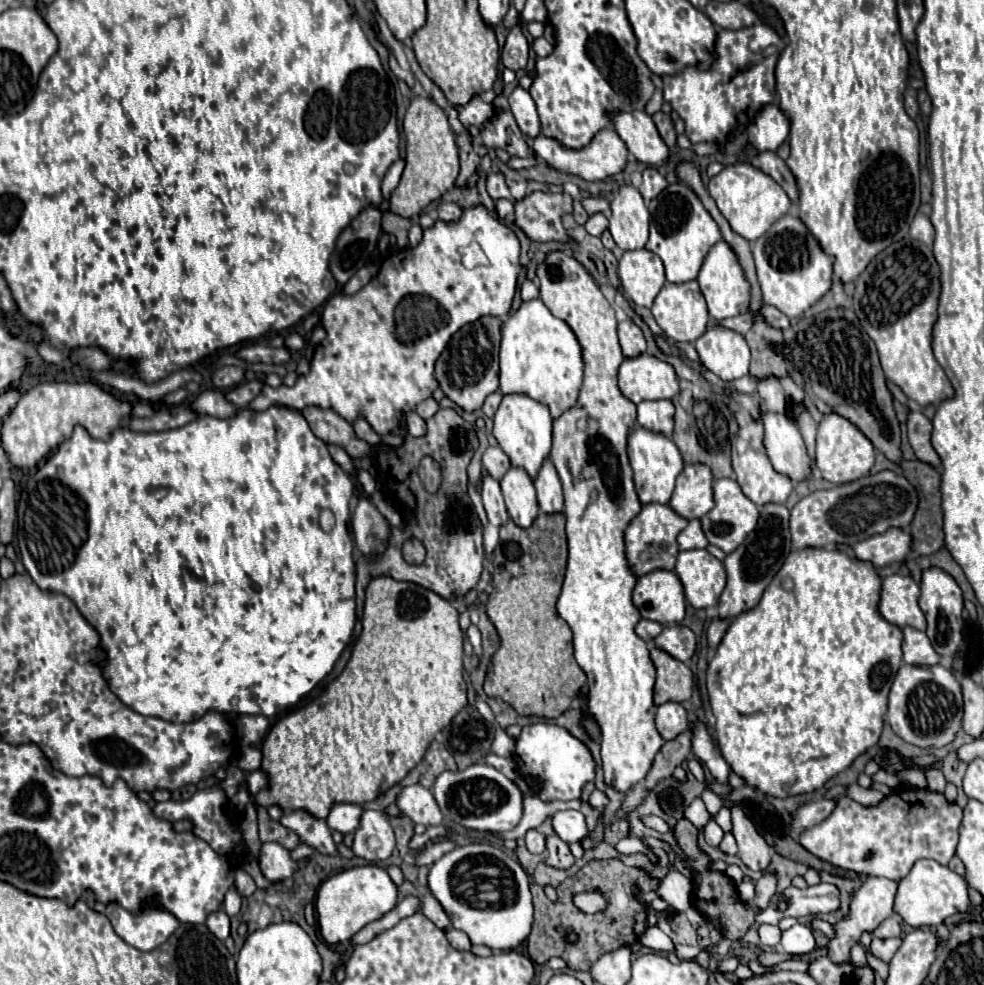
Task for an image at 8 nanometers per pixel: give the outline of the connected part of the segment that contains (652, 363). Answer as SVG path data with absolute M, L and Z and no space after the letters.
M640 354L638 358L626 358L622 362L618 370L618 388L634 404L644 400L670 400L678 394L678 378L670 364Z

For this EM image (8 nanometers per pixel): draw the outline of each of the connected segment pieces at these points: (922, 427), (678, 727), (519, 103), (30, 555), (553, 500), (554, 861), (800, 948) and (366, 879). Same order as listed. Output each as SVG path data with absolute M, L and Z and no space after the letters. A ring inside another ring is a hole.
M910 412L908 416L908 440L920 462L926 462L940 470L940 458L932 448L932 422L922 412Z
M666 702L658 706L656 728L664 740L674 740L680 732L688 730L688 712L678 702Z
M518 86L510 94L508 104L510 104L510 110L512 110L522 134L528 138L538 136L540 134L540 120L538 120L538 112L536 112L536 104L534 104L532 96L524 88Z
M270 406L264 412L242 410L238 416L226 418L226 420L214 418L214 416L198 416L190 424L186 424L182 428L176 428L176 430L166 430L166 432L134 432L130 428L116 428L112 432L110 440L106 440L106 442L92 440L82 426L76 426L74 432L72 432L72 438L66 440L64 444L60 444L58 452L48 458L48 462L28 480L26 488L22 490L22 498L18 502L18 530L16 530L16 538L18 538L18 546L20 546L20 558L22 558L28 574L32 576L32 580L40 588L44 588L44 590L66 594L72 602L76 602L80 614L88 620L88 624L92 624L92 628L96 628L96 632L100 636L100 648L106 654L106 658L102 662L98 662L98 666L100 666L102 676L106 678L110 690L128 708L144 714L144 716L156 716L156 718L164 718L164 720L172 720L172 722L192 722L196 718L202 718L210 710L220 712L220 714L234 712L234 714L274 718L282 710L298 704L306 694L310 694L332 672L336 660L340 658L342 650L346 648L346 644L350 642L350 636L354 632L354 624L356 624L356 600L354 600L354 572L356 564L354 558L352 558L354 542L352 542L352 536L350 536L350 530L348 530L348 524L350 524L350 498L352 498L352 494L354 494L352 478L338 464L334 464L334 460L330 458L326 442L322 442L320 438L316 438L312 434L308 422L304 420L304 416L298 410L292 410L292 408L286 408L286 406ZM326 508L336 516L336 524L334 524L334 528L330 532L324 532L320 528L320 522L318 522L320 512L326 510Z
M546 460L538 472L534 482L538 506L544 514L558 514L564 512L564 498L562 498L562 484L550 460Z
M550 835L546 838L546 852L548 854L548 864L560 870L566 870L570 866L574 866L576 858L570 852L570 846L566 842L562 842L557 835Z
M794 924L792 928L788 928L786 932L782 932L782 940L780 946L784 952L792 954L792 956L804 956L810 954L814 950L814 936L812 930L804 924Z
M356 866L340 874L334 874L320 886L316 896L320 936L330 946L348 942L360 928L374 920L380 920L384 912L390 912L396 906L396 900L398 898L394 882L390 880L388 872L378 866Z

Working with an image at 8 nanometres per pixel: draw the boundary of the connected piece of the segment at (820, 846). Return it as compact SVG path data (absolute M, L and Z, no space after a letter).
M900 790L886 796L880 806L864 808L848 796L838 798L834 812L818 826L800 832L800 844L820 860L826 860L842 870L852 870L862 876L884 876L890 880L902 880L912 864L920 858L932 858L940 864L948 864L954 856L958 844L958 826L962 820L962 810L956 804L948 804L942 794L934 794L932 790Z

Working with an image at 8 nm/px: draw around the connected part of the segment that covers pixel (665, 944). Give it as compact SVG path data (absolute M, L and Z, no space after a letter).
M648 928L642 936L640 936L640 944L652 948L652 950L660 950L660 952L676 952L674 948L674 942L658 928Z

